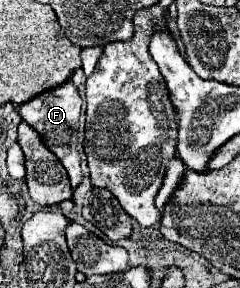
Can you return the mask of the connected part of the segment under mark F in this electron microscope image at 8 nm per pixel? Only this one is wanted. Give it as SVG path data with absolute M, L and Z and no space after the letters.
M66 80L66 84L60 84L58 88L52 88L50 92L42 92L28 100L26 104L18 106L18 114L26 124L30 124L42 138L42 142L58 156L58 160L64 164L72 188L76 188L82 180L82 170L80 170L80 156L76 152L78 144L78 116L80 116L80 106L82 98L74 86L72 80Z

